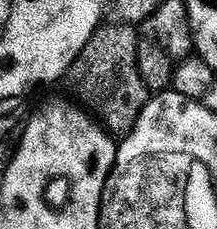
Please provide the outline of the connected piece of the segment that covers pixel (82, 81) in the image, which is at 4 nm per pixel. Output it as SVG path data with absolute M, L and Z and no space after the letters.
M100 25L95 31L83 49L81 60L72 64L65 83L67 94L72 98L70 101L84 115L94 119L108 135L126 136L135 126L145 105L144 99L135 98L135 85L138 87L141 82L137 73L137 51L141 38L135 35L137 30L134 25L107 25Z

